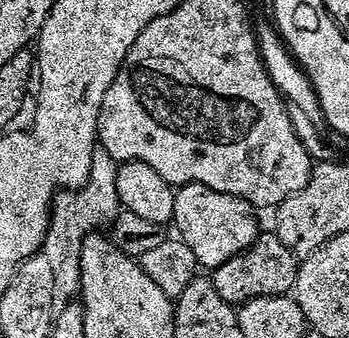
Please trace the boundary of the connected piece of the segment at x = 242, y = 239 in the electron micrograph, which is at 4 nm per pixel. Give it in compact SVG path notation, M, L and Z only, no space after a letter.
M198 181L180 186L175 192L175 211L171 222L177 228L176 236L187 247L191 247L191 255L195 255L198 266L212 271L218 265L227 263L239 251L243 251L257 237L258 210L241 197L223 191L215 191Z

